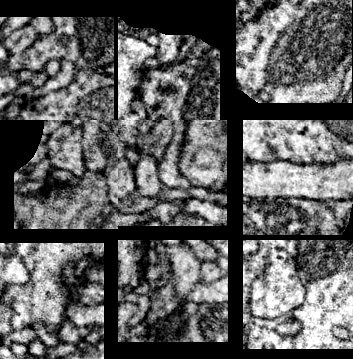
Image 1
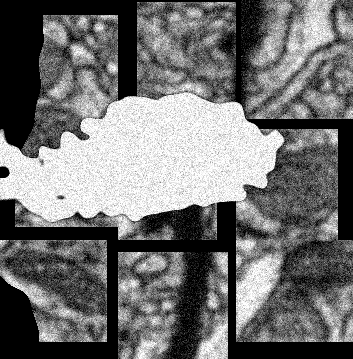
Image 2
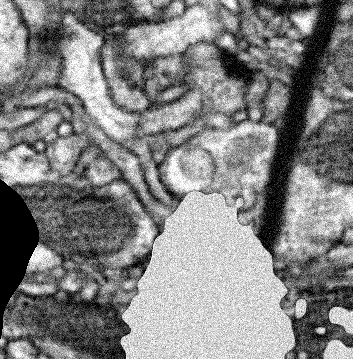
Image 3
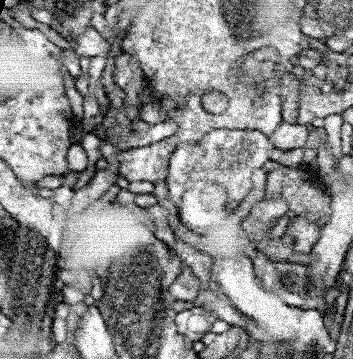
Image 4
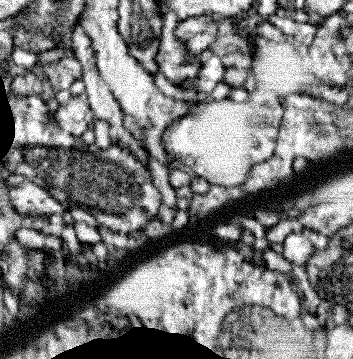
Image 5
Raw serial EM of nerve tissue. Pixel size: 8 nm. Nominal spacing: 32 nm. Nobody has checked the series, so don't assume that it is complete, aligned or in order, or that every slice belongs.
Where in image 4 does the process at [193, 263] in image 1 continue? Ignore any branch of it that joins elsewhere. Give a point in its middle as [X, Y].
[102, 180]

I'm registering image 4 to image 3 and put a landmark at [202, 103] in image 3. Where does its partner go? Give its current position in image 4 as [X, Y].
[273, 201]

